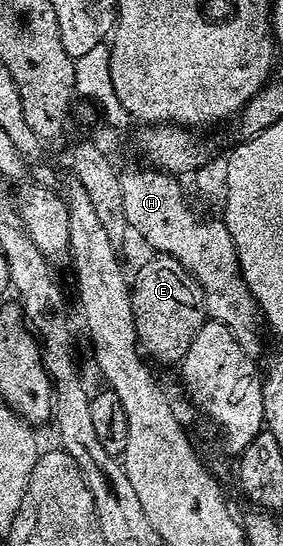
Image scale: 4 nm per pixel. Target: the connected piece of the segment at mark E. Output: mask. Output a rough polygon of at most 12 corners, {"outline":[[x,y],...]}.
{"outline":[[177,259],[130,286],[148,358],[182,362],[208,320],[203,289]]}

